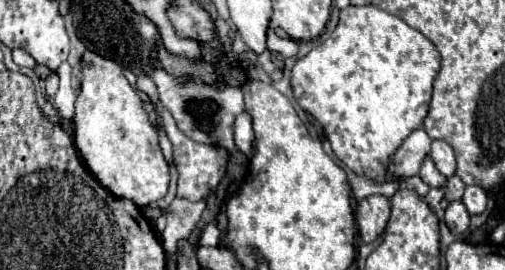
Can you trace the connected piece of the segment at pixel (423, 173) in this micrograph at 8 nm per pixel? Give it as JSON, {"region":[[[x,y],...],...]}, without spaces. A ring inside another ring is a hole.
{"region":[[[430,157],[424,159],[422,169],[420,169],[420,177],[422,177],[430,187],[444,187],[444,185],[446,185],[446,177],[434,167],[434,163],[432,163]]]}

